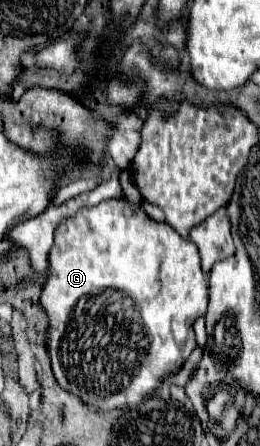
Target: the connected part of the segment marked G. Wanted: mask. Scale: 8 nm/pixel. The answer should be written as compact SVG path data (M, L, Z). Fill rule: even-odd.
M107 199L95 207L83 207L75 217L63 221L57 227L57 245L49 255L49 273L41 291L39 307L47 313L47 351L51 357L51 367L57 383L75 393L85 405L97 411L113 411L119 407L137 407L143 399L147 399L155 389L159 389L161 379L165 375L173 375L181 369L185 359L197 347L193 323L207 309L207 277L201 271L201 255L191 241L181 239L167 223L153 221L143 209L133 207L121 199Z

